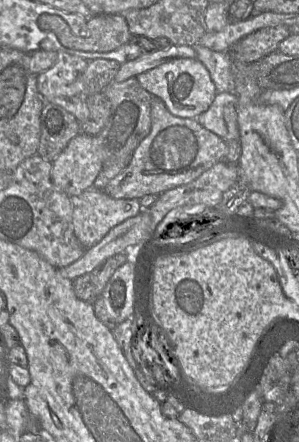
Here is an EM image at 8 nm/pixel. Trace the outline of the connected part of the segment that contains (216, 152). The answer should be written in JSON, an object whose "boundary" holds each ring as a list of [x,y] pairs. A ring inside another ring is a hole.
{"boundary":[[[157,96],[151,101],[151,129],[138,144],[127,166],[104,188],[115,199],[141,199],[148,194],[160,195],[186,185],[220,161],[226,161],[228,146],[223,138],[204,128],[195,118],[181,118],[169,112]]]}

